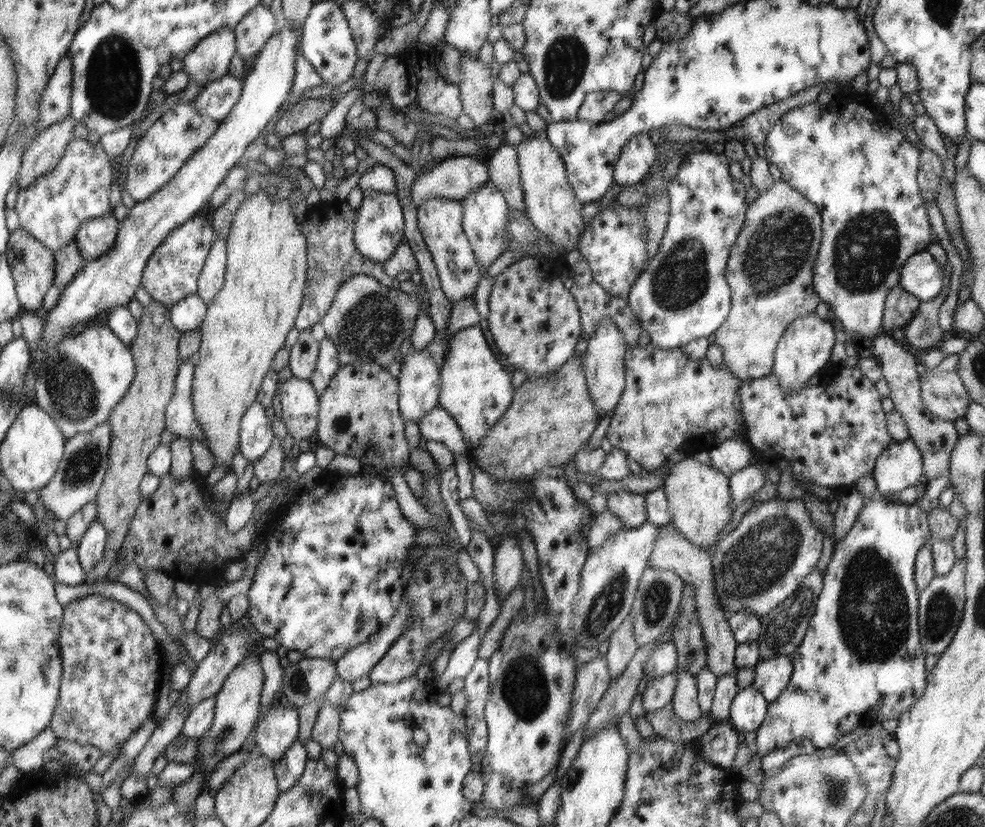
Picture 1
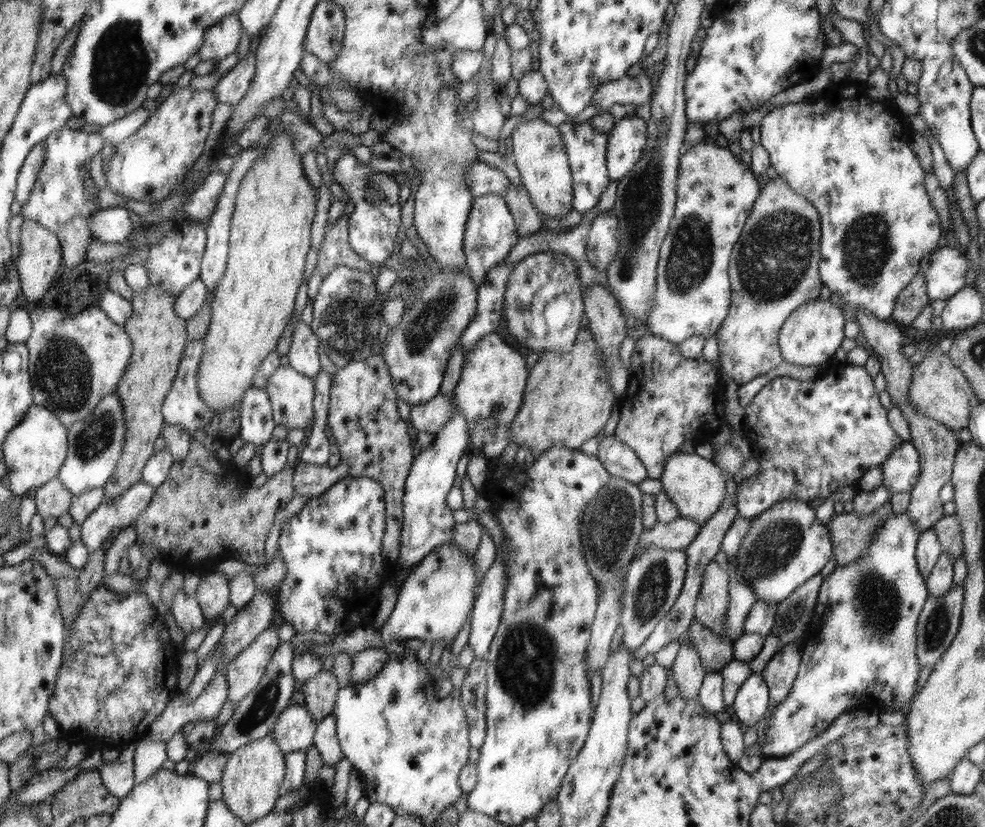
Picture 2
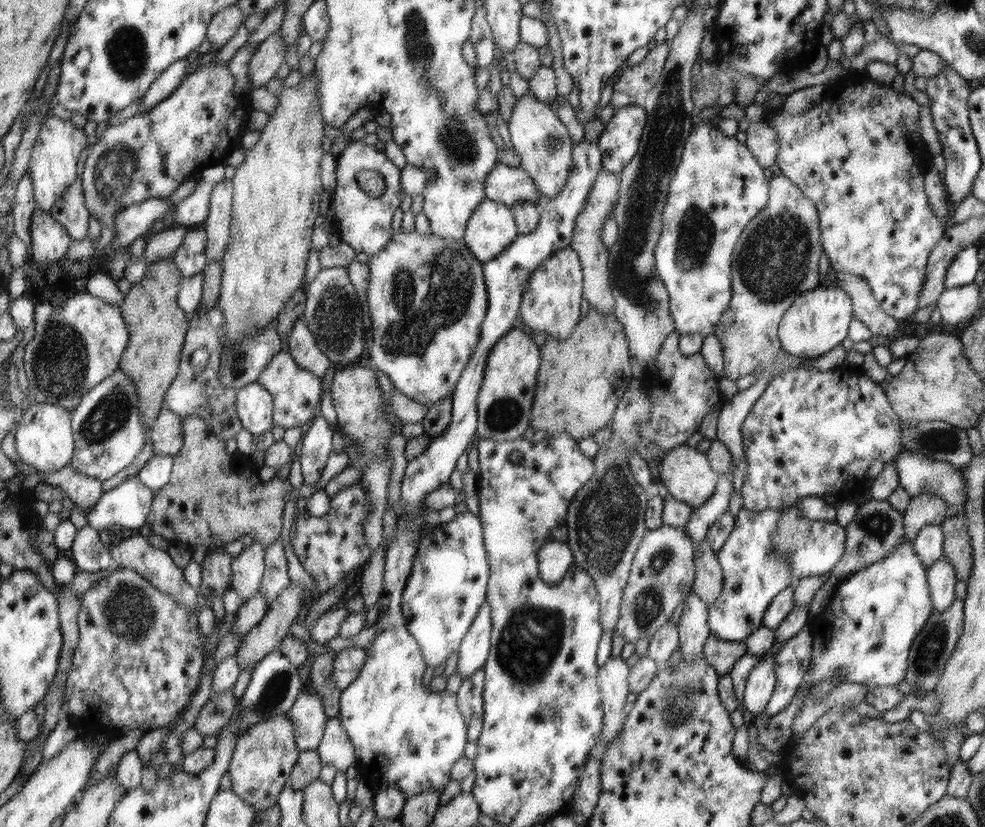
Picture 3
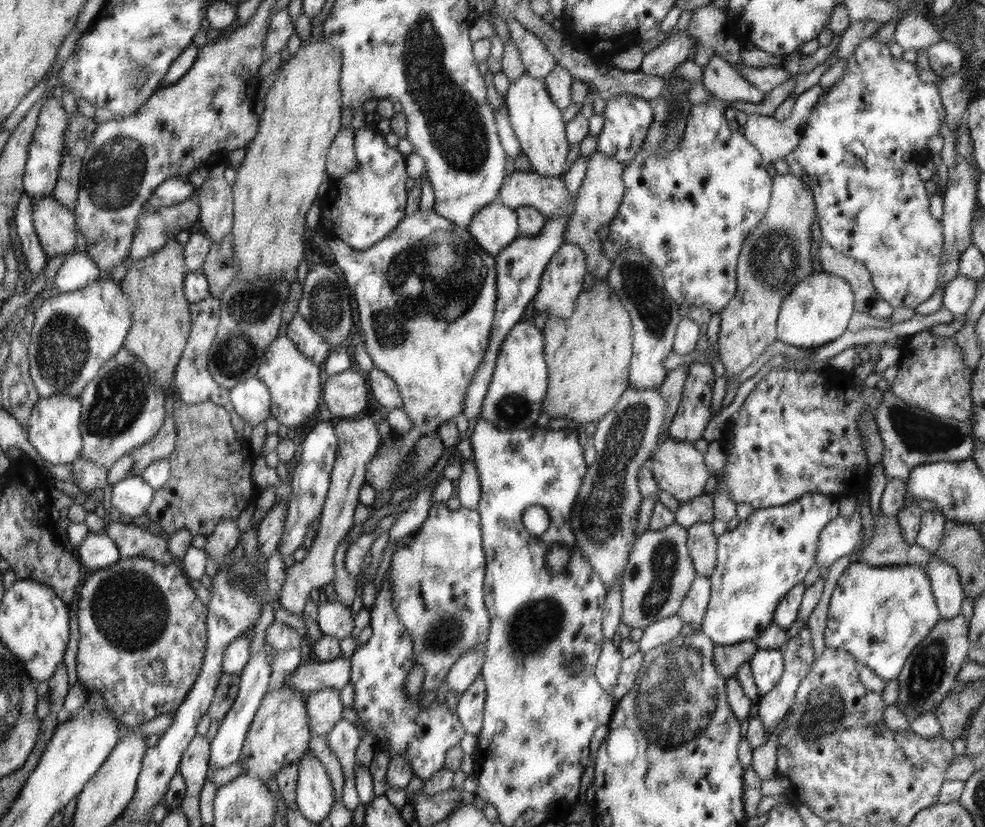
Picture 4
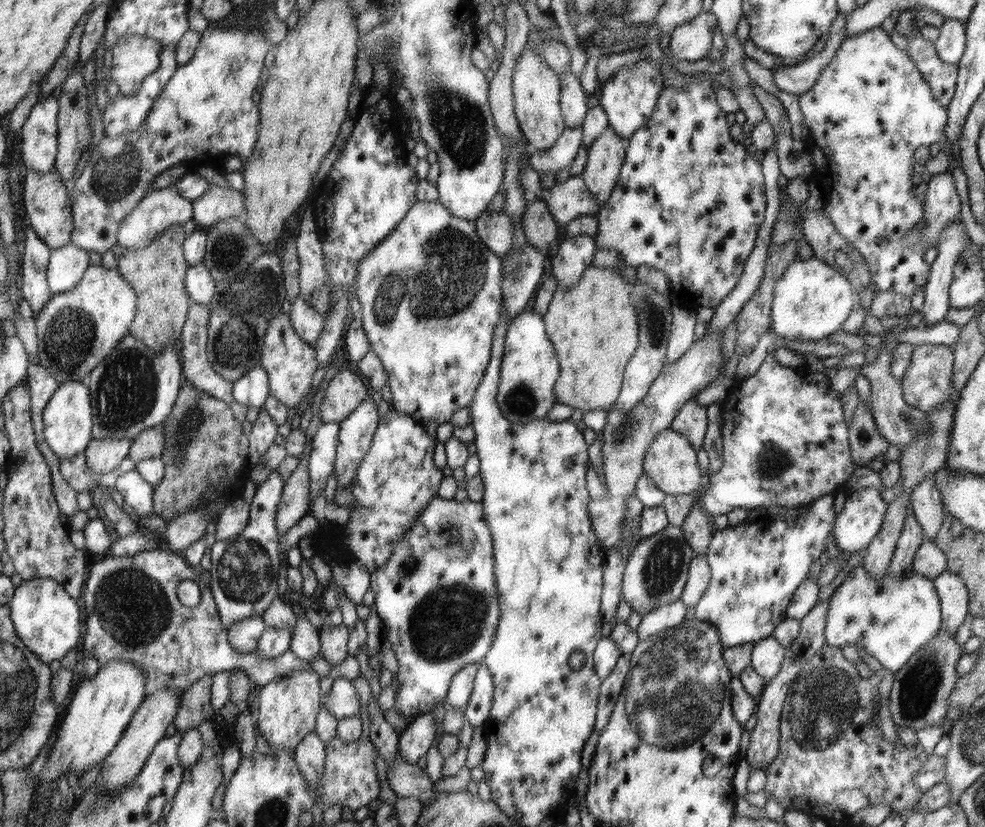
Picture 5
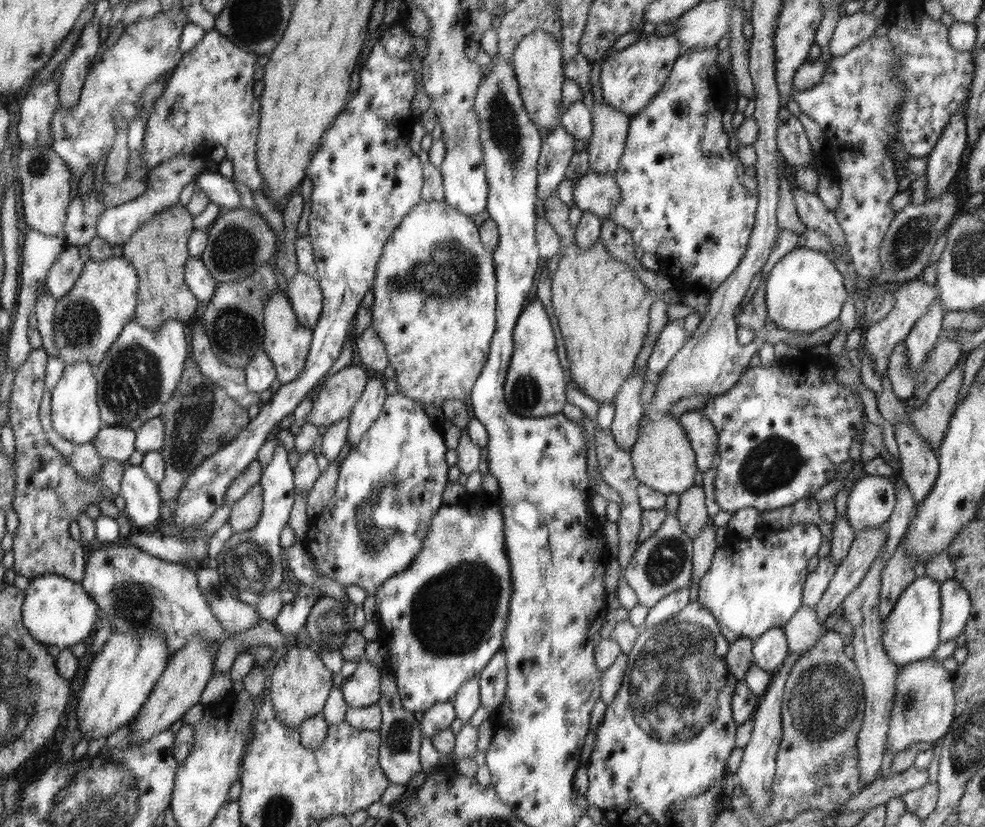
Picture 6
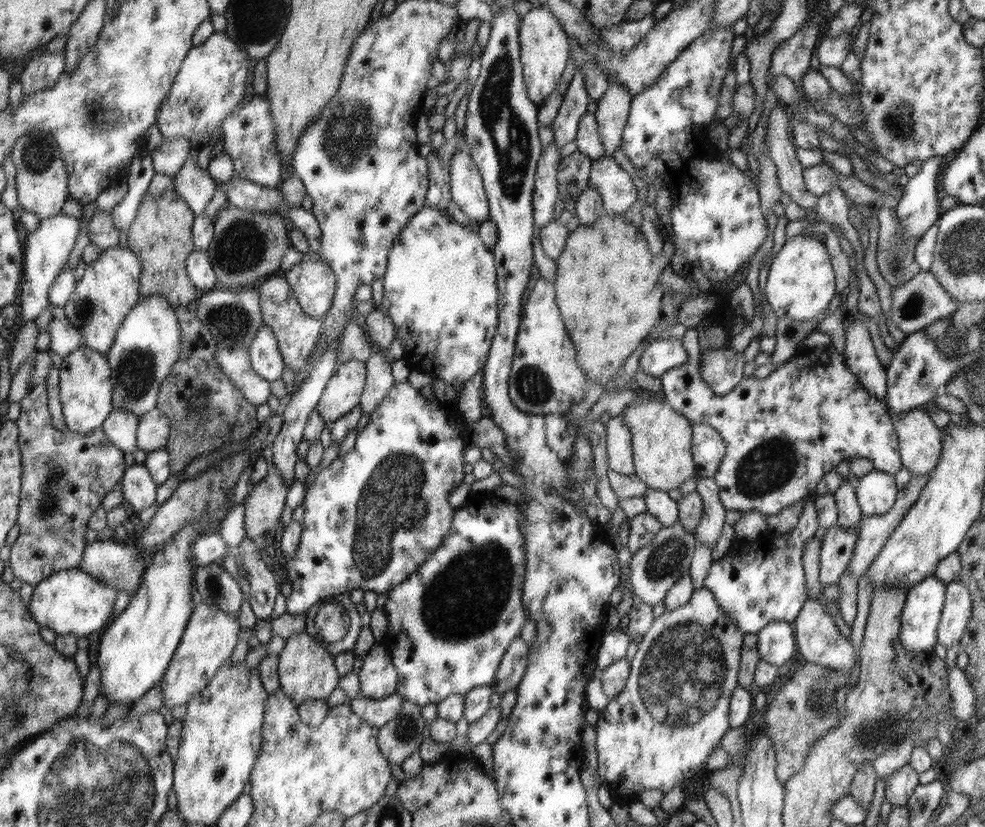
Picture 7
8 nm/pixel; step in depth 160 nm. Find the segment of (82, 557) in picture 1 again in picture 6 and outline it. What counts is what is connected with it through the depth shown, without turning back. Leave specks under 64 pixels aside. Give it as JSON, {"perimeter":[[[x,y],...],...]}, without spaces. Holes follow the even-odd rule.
{"perimeter":[[[140,465],[124,470],[119,503],[136,529],[154,529],[160,518],[160,489]]]}

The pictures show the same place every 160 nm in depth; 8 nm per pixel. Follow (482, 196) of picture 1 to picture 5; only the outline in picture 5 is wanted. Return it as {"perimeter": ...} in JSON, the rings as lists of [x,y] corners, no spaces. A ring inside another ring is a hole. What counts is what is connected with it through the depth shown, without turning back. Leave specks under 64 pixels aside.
{"perimeter":[[[486,212],[475,220],[478,236],[499,257],[508,255],[515,246],[515,226],[510,215],[502,212]]]}

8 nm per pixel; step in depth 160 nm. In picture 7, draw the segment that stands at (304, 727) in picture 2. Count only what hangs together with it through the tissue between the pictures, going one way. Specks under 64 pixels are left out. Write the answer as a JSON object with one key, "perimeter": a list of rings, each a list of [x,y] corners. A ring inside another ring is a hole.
{"perimeter":[[[376,644],[362,659],[360,677],[361,697],[382,700],[397,693],[398,673],[393,657],[380,644]]]}

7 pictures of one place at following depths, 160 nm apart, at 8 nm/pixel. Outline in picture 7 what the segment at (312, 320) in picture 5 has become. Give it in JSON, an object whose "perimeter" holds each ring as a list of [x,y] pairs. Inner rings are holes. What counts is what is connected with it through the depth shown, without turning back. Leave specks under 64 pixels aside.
{"perimeter":[[[305,257],[282,275],[306,313],[322,318],[329,311],[336,288],[335,274],[317,257]]]}

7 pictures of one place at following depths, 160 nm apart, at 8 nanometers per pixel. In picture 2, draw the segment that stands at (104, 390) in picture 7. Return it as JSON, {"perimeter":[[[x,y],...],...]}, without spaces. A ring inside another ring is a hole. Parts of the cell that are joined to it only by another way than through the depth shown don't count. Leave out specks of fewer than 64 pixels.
{"perimeter":[[[32,405],[20,424],[8,432],[2,442],[3,462],[6,465],[8,486],[16,497],[22,497],[29,490],[40,488],[61,472],[68,452],[68,430],[60,419],[48,410],[38,405]]]}

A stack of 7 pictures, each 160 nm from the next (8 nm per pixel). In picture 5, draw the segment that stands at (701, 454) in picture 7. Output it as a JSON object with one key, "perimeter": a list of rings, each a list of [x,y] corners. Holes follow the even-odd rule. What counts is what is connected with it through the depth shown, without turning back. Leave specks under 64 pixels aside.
{"perimeter":[[[696,396],[690,399],[673,418],[671,429],[681,433],[697,450],[703,446],[707,427],[707,412],[704,405],[698,404]]]}

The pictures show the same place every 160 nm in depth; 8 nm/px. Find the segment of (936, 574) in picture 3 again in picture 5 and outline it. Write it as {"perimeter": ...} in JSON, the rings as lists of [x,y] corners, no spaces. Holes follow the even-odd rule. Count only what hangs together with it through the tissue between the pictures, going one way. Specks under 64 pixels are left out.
{"perimeter":[[[949,571],[942,572],[940,577],[933,580],[933,584],[940,600],[943,627],[950,632],[956,633],[969,614],[969,592],[957,574]]]}

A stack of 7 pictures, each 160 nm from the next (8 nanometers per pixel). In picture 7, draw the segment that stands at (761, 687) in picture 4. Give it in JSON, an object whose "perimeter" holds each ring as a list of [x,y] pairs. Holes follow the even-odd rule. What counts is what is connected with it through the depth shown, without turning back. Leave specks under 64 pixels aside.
{"perimeter":[[[786,622],[770,623],[762,631],[757,632],[757,649],[761,660],[774,666],[786,664],[796,650],[795,634],[793,625]]]}

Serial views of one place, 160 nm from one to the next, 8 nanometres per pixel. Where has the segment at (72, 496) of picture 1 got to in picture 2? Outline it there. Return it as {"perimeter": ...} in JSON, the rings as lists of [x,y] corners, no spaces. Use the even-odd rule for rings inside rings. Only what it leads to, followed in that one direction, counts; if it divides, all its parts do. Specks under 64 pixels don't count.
{"perimeter":[[[117,394],[105,396],[88,416],[70,428],[70,456],[66,455],[57,476],[73,496],[104,487],[113,476],[125,446],[125,415]]]}

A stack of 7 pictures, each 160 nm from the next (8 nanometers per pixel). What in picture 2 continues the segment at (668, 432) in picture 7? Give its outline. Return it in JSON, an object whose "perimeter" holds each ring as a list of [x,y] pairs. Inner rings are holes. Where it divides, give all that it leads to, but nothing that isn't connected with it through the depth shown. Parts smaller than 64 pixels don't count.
{"perimeter":[[[679,451],[671,455],[659,480],[668,498],[677,505],[679,516],[695,520],[700,526],[709,522],[726,498],[727,478],[720,467],[713,460],[703,458],[697,453],[685,454]]]}

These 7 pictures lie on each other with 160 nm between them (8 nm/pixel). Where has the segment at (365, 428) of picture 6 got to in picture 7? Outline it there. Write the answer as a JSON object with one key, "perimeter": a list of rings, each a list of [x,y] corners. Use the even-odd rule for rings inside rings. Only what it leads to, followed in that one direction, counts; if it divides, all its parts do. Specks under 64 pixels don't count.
{"perimeter":[[[374,350],[365,363],[369,367],[368,382],[359,407],[363,414],[372,414],[381,406],[382,398],[389,394],[394,386],[394,376],[390,372],[390,362],[386,360],[387,350]]]}

